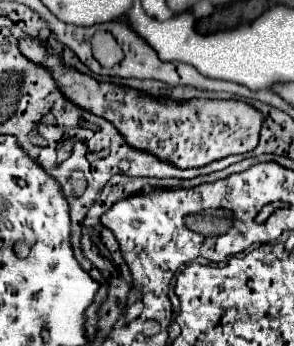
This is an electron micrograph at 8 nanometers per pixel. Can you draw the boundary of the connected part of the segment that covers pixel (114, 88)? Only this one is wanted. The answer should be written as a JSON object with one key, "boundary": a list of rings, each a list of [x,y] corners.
{"boundary":[[[23,38],[19,40],[19,46],[21,46],[21,52],[29,60],[49,66],[53,70],[53,78],[57,80],[59,88],[69,100],[113,122],[113,126],[117,126],[117,130],[125,136],[125,140],[131,146],[139,150],[147,150],[155,154],[157,158],[167,160],[179,168],[205,166],[213,160],[219,160],[231,154],[245,154],[253,150],[259,142],[261,112],[257,112],[253,106],[245,102],[189,100],[189,102],[179,104],[173,100],[157,100],[157,98],[149,98],[149,94],[143,94],[127,86],[97,82],[91,76],[65,66],[39,40]]]}

